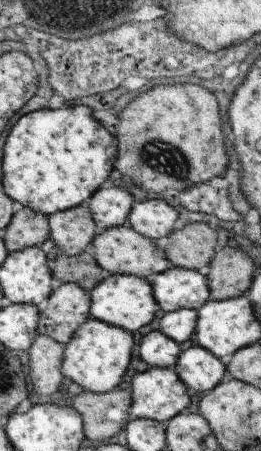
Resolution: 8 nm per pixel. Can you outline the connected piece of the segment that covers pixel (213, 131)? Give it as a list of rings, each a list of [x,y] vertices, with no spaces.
[[[192,83],[154,86],[131,100],[119,114],[119,124],[111,129],[118,140],[115,169],[145,190],[163,194],[167,190],[185,190],[199,182],[207,182],[227,168],[219,105],[213,92]]]

